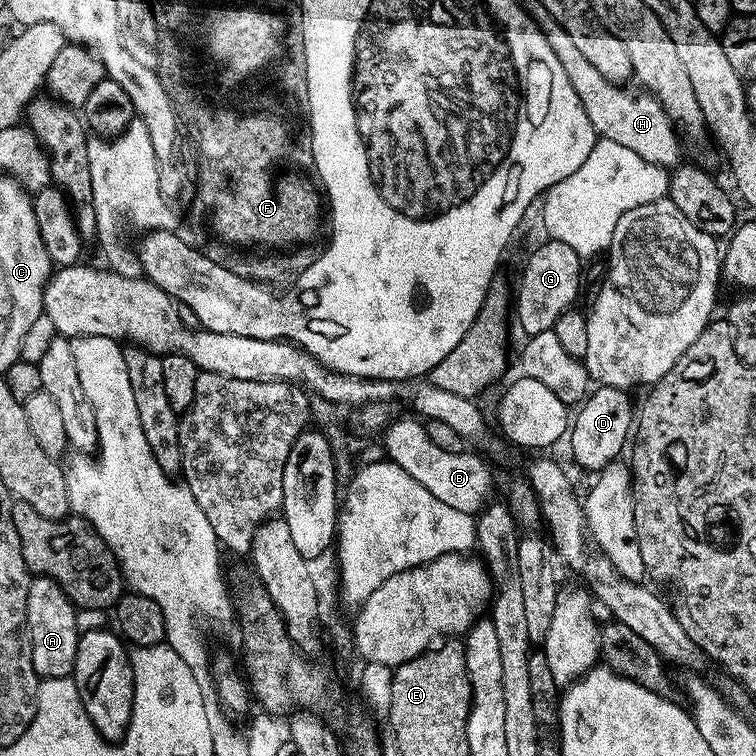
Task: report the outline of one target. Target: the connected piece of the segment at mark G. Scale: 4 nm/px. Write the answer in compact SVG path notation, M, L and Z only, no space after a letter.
M545 239L545 244L540 244L528 256L528 261L524 264L524 273L520 276L520 289L517 287L514 292L514 320L520 323L520 328L524 331L525 337L543 332L551 332L554 322L566 311L577 303L580 295L580 277L582 275L582 258L566 242Z

